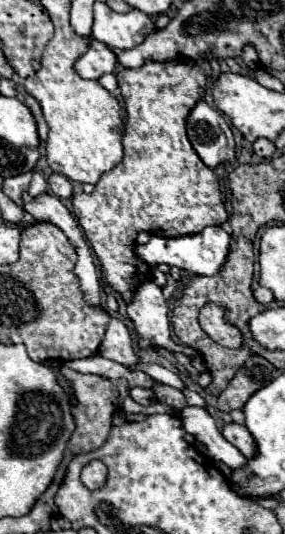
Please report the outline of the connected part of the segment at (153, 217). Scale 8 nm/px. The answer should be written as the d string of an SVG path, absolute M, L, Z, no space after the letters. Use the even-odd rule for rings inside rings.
M180 57L172 61L148 61L138 69L118 69L116 79L126 105L126 125L122 133L124 161L100 177L94 193L72 195L72 213L88 237L110 289L118 293L126 303L132 303L134 293L142 281L152 277L150 265L144 263L134 251L140 231L164 237L200 233L208 225L226 223L228 213L222 203L216 173L202 163L186 135L186 119L206 93L206 71L198 63Z

